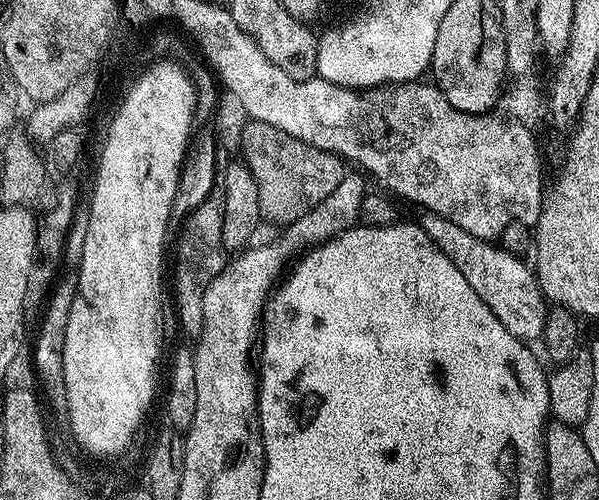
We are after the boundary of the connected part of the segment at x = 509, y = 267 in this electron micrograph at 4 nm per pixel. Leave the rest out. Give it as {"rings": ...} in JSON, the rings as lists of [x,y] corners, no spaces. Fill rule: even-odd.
{"rings":[[[441,220],[442,237],[437,238],[444,255],[459,268],[460,273],[472,286],[472,291],[484,300],[496,319],[507,328],[508,333],[521,341],[534,343],[541,340],[548,303],[538,285],[533,268],[521,257],[510,253],[501,245],[469,235],[451,220]]]}

